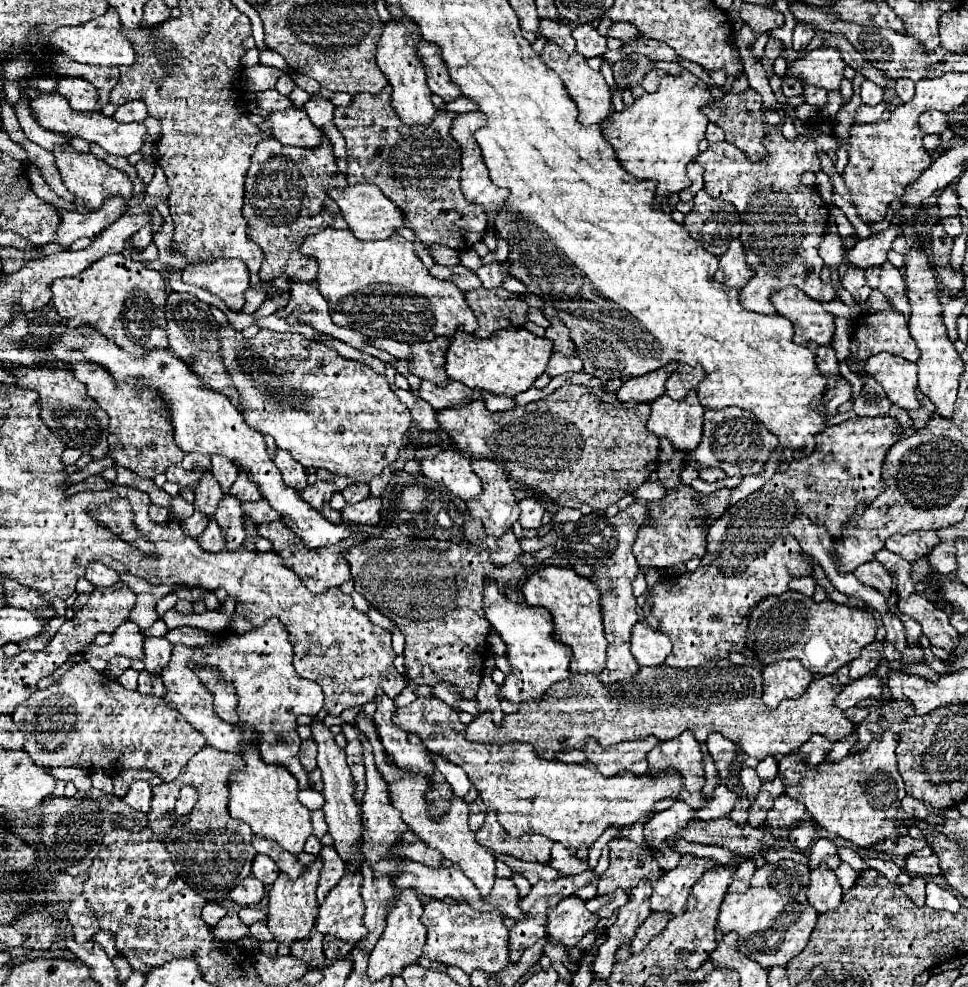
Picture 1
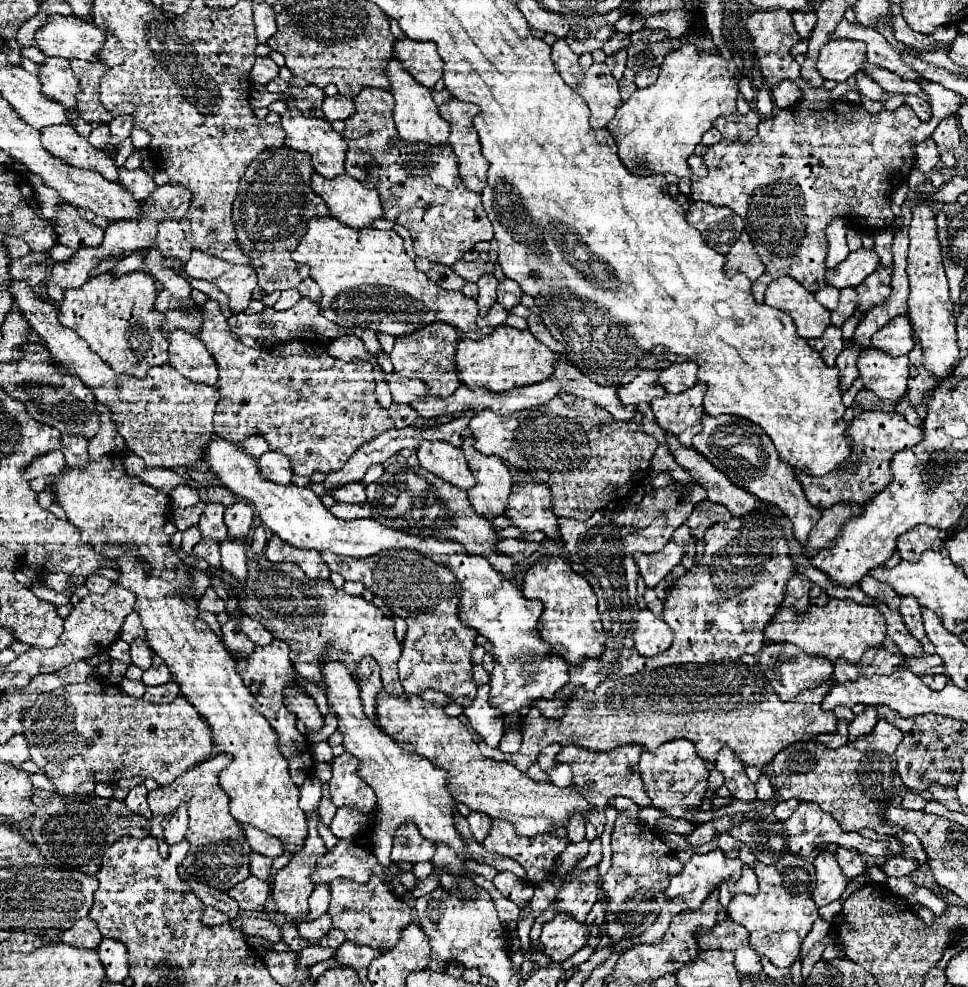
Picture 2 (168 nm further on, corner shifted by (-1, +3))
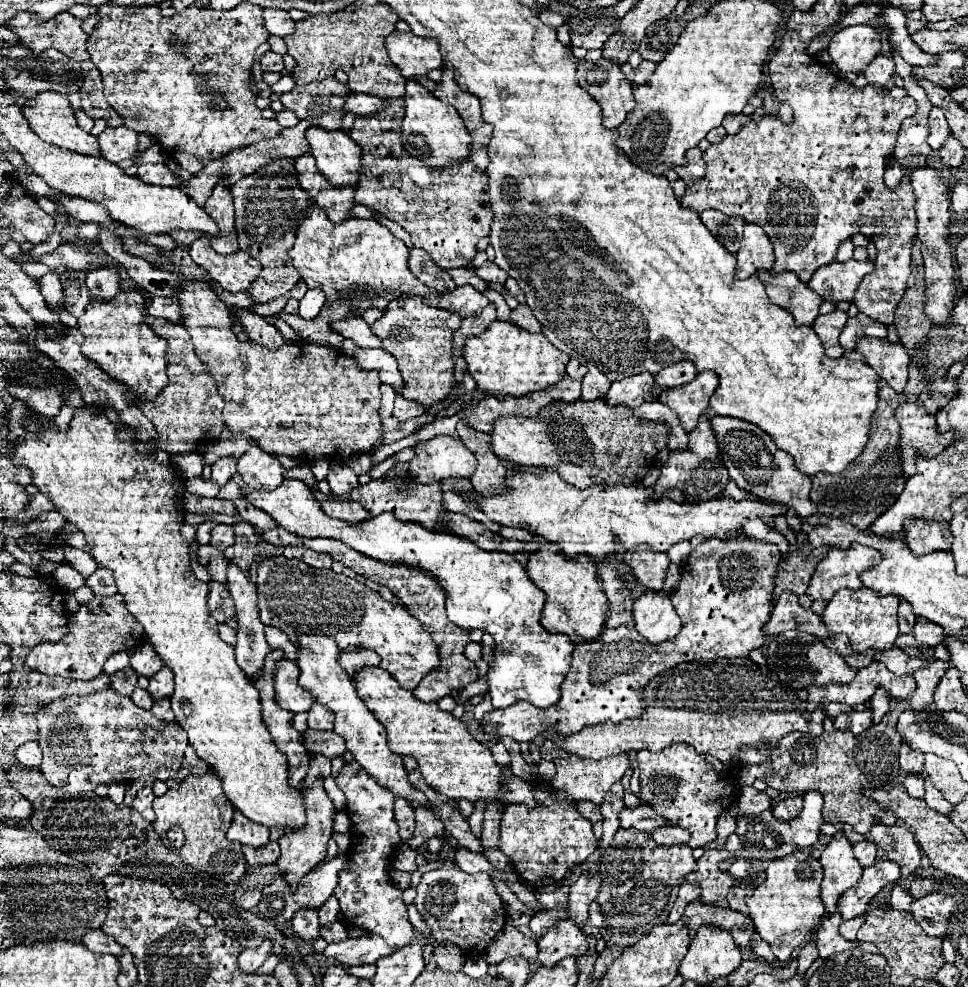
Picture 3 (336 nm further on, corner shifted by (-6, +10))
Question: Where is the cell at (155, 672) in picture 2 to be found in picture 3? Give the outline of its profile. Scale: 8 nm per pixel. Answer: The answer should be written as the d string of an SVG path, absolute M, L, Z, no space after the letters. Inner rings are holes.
M162 666L160 672L156 672L156 676L150 678L150 686L148 686L150 694L154 700L160 700L160 698L166 698L172 694L174 690L174 676L172 676L172 670L168 666Z

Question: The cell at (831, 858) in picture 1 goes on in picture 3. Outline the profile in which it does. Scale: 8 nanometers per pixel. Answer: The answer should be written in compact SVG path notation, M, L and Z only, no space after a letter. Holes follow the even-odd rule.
M856 842L854 844L854 856L862 866L870 866L876 860L876 844L872 842Z

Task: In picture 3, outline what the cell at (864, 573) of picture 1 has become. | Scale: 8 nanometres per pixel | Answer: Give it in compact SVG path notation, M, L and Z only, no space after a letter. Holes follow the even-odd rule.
M900 598L900 608L898 608L898 620L900 620L900 632L902 632L902 634L910 632L912 624L916 622L916 616L914 616L914 612L912 612L912 606L910 606L910 602L906 602L904 598Z

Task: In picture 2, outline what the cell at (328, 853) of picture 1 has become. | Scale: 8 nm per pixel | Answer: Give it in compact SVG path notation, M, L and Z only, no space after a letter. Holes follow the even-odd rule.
M329 885L315 887L315 891L309 897L309 911L299 921L315 921L323 913L327 913L327 907L329 907Z

